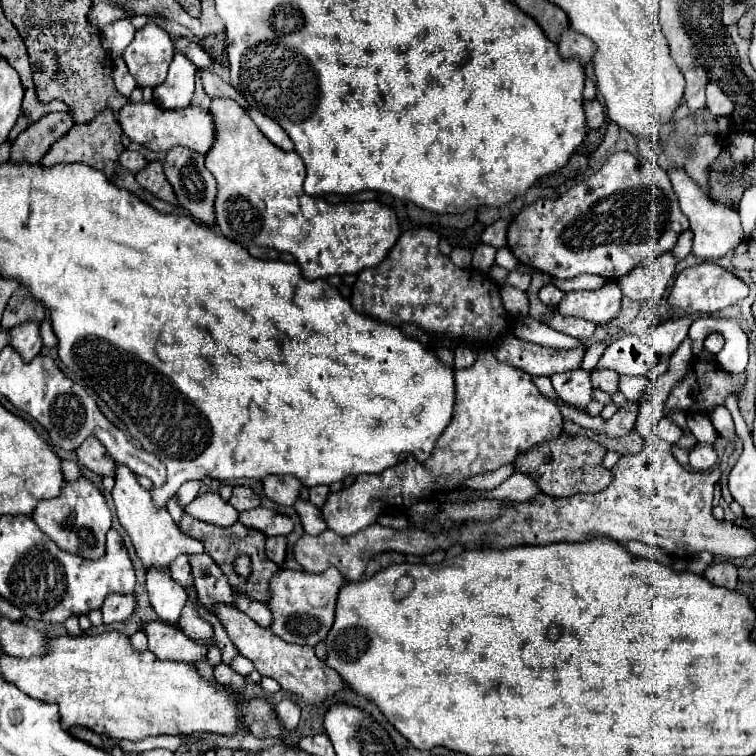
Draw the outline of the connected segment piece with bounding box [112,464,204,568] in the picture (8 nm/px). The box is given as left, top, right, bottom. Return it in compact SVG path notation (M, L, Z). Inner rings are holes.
M116 464L116 476L114 476L116 484L112 488L112 498L118 510L118 518L120 524L126 528L126 532L130 534L136 552L140 556L140 560L144 562L146 568L150 568L150 564L160 564L160 566L170 566L170 562L180 556L180 554L201 554L204 552L202 542L184 536L178 526L174 524L172 516L166 510L156 510L152 504L152 496L148 490L144 490L138 484L136 476L132 470L128 470L128 466L124 464Z

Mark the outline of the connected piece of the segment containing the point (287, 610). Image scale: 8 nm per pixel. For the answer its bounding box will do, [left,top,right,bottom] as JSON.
[268,568,346,646]

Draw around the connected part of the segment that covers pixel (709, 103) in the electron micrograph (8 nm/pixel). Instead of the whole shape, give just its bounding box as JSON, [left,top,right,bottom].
[706,82,734,116]

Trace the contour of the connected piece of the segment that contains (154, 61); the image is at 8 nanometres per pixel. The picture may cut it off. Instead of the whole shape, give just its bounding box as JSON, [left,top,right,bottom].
[122,20,176,88]

